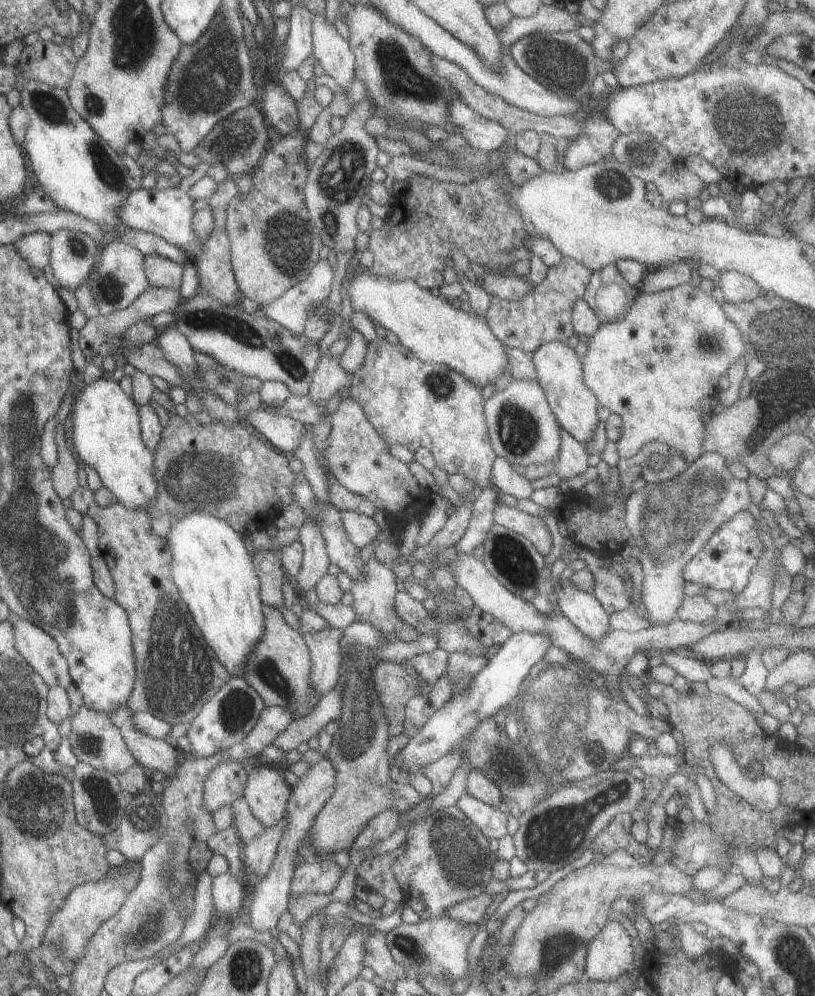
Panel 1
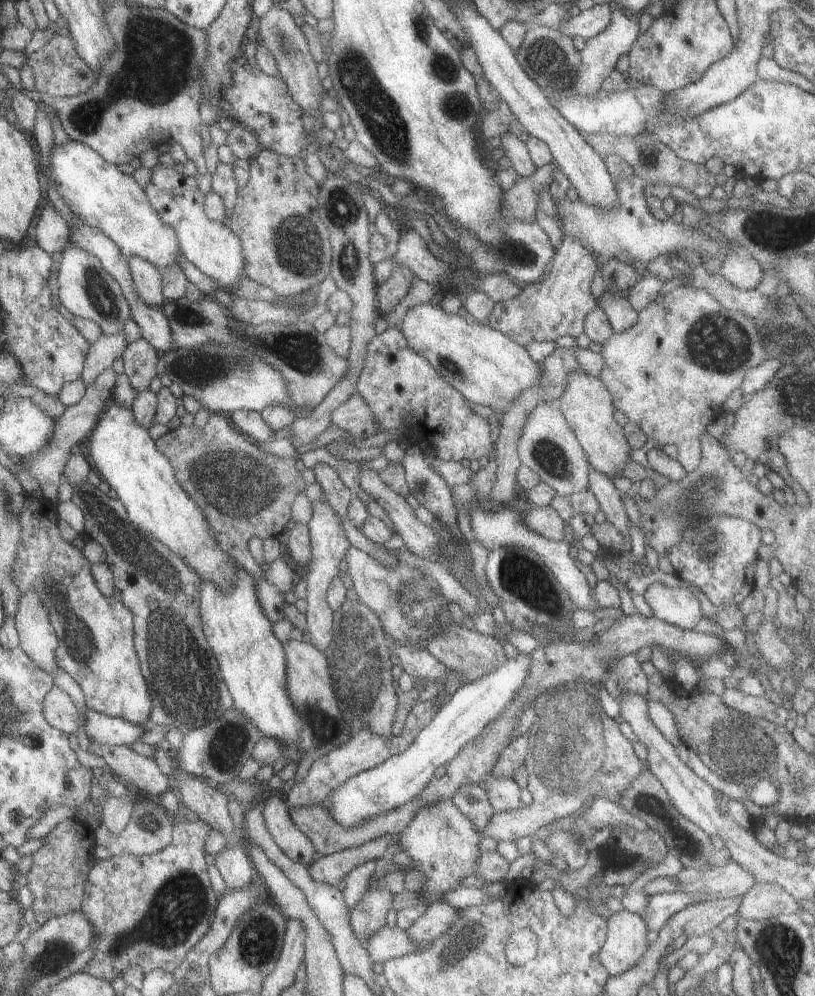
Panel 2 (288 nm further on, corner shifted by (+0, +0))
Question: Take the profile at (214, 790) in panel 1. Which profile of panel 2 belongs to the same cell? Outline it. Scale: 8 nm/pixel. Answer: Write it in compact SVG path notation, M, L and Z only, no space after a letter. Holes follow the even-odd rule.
M195 820L193 824L173 824L171 842L149 856L113 856L107 860L97 860L97 864L89 870L85 878L85 892L81 902L83 916L91 922L95 930L95 954L83 968L85 974L91 974L101 980L113 980L119 972L131 964L141 968L141 974L151 970L163 970L173 974L175 968L185 960L185 954L207 934L217 898L211 882L209 882L209 864L203 860L205 854L205 838L213 828L203 822Z

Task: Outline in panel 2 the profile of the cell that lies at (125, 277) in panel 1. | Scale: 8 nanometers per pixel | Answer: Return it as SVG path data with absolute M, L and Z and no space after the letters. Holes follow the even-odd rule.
M137 256L127 258L127 270L137 298L141 298L141 302L145 302L151 308L159 308L161 302L165 300L161 294L161 276L163 276L161 270Z

